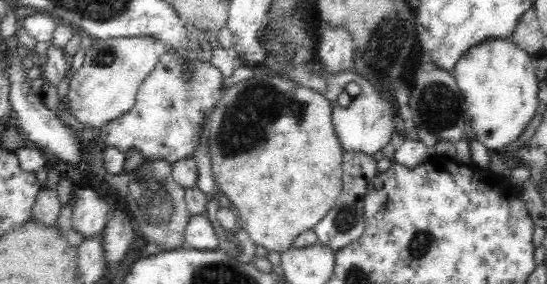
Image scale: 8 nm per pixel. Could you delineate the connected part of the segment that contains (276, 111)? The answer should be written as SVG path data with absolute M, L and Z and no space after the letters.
M262 70L226 88L216 110L208 115L210 129L206 144L214 179L240 216L249 239L267 251L281 254L294 247L296 237L312 230L340 195L344 151L334 131L331 115L332 105L325 95Z

